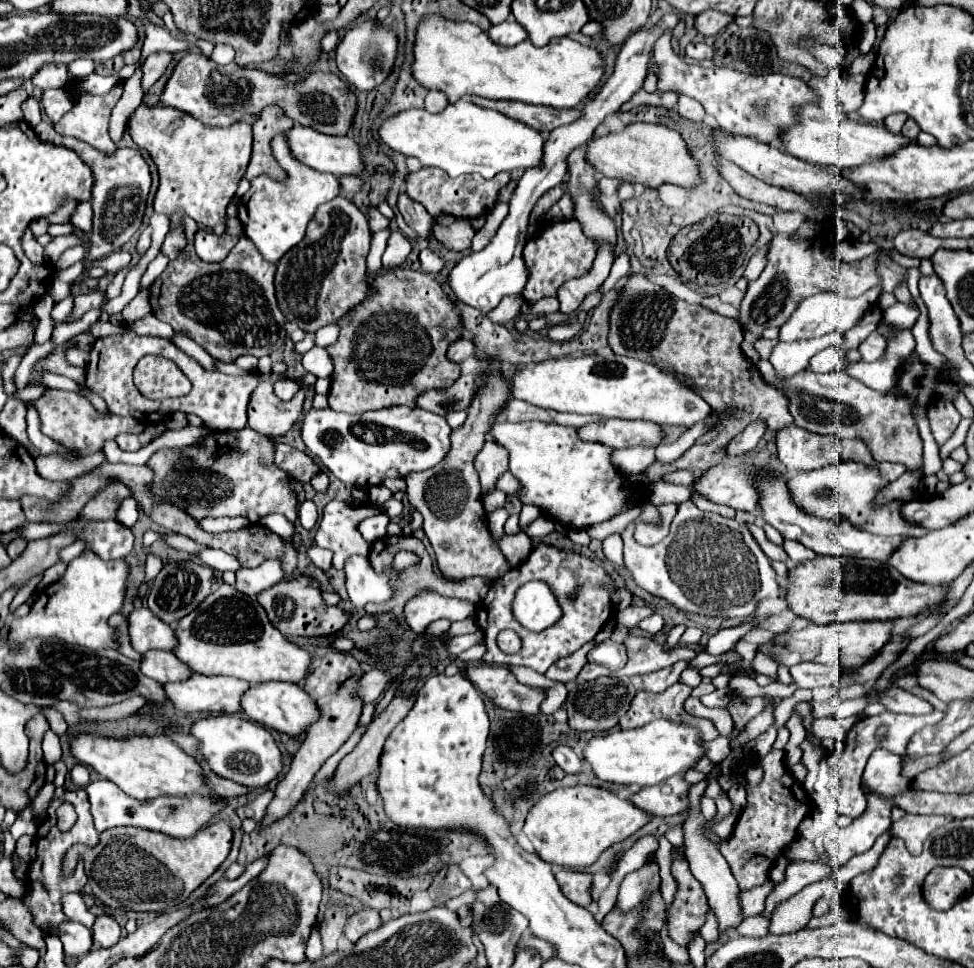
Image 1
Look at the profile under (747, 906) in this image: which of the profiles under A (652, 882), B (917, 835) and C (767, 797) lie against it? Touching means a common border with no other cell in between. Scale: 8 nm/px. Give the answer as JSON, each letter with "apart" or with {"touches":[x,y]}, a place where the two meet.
{"A":"apart","B":"apart","C":{"touches":[755,886]}}

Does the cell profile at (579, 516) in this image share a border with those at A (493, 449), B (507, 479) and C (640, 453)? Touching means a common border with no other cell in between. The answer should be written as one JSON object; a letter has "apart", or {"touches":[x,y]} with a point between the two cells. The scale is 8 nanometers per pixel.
{"A":{"touches":[502,446]},"B":{"touches":[516,480]},"C":{"touches":[616,465]}}

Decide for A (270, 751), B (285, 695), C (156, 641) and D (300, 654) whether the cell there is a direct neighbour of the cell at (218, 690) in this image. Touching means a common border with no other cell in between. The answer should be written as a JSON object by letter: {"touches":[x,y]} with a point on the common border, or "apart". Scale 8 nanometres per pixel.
{"A":{"touches":[222,713]},"B":{"touches":[243,697]},"C":"apart","D":{"touches":[223,675]}}

